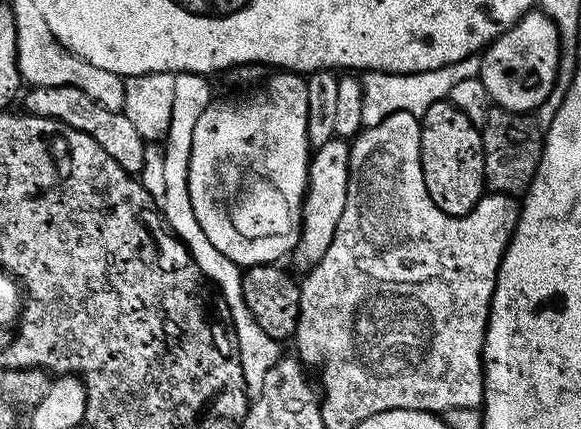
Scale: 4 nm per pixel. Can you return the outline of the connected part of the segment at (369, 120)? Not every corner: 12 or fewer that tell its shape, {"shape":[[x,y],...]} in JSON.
{"shape":[[469,55],[435,71],[361,76],[362,125],[397,111],[421,117],[459,81],[478,78]]}

